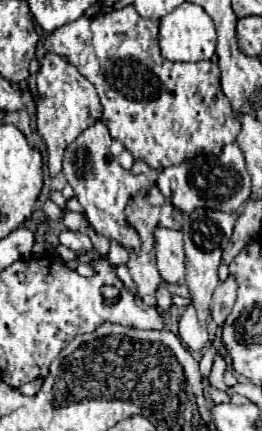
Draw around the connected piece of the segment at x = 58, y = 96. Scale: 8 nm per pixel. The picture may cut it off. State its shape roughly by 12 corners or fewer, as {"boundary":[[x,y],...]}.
{"boundary":[[60,55],[38,71],[38,133],[50,177],[96,121],[96,87]]}

